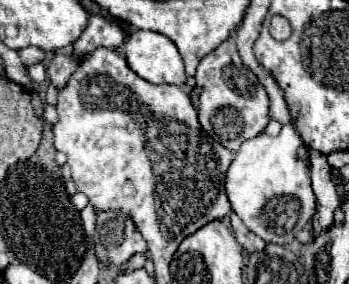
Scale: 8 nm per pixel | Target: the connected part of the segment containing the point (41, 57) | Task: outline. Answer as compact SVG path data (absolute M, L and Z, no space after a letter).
M25 47L25 49L19 51L19 57L21 57L23 65L29 67L29 65L33 65L33 63L45 61L45 51L41 51L39 47Z

